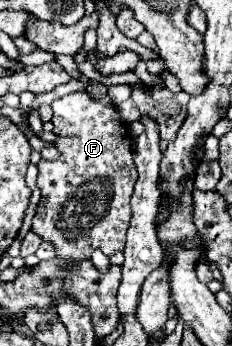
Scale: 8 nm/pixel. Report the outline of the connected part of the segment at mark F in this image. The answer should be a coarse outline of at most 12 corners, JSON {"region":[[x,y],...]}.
{"region":[[86,90],[52,102],[32,230],[62,260],[124,250],[132,136]]}

